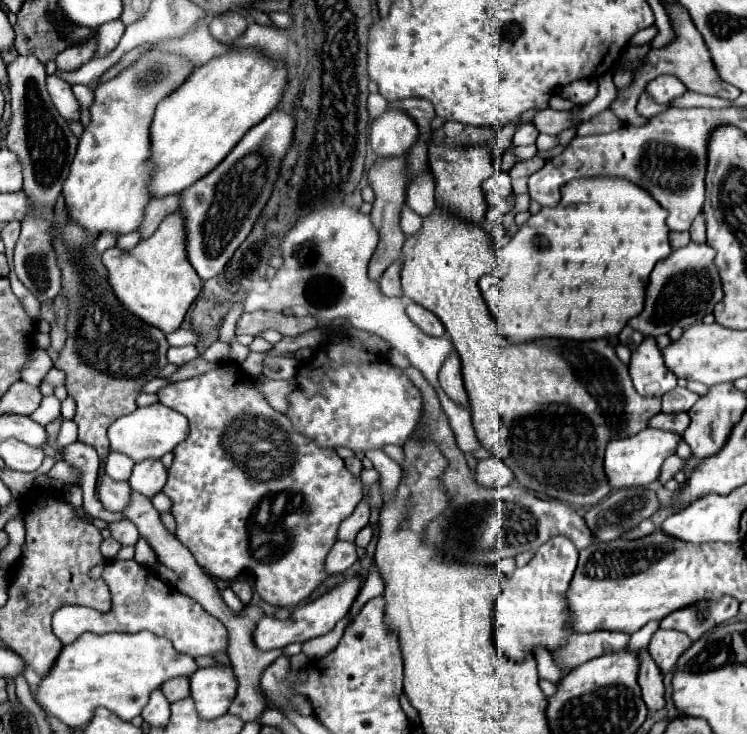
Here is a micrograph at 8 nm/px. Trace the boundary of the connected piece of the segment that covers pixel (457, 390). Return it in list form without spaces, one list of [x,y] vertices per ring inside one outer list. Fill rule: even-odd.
[[[452,353],[444,367],[438,373],[438,381],[440,387],[446,391],[446,395],[456,401],[458,405],[464,405],[464,409],[470,409],[470,399],[468,393],[464,389],[464,381],[462,381],[462,373],[460,373],[460,359],[456,353]]]

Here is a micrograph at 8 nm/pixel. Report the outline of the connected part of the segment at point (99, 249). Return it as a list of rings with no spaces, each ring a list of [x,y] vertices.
[[[108,233],[100,235],[100,237],[96,239],[96,243],[94,243],[94,249],[96,249],[96,253],[104,253],[106,249],[114,247],[114,243],[116,243],[116,237],[118,237],[118,235],[108,235]]]

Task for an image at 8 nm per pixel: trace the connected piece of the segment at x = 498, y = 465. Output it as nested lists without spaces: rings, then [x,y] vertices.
[[[498,457],[482,459],[474,471],[474,479],[486,487],[506,487],[514,483],[514,473]]]

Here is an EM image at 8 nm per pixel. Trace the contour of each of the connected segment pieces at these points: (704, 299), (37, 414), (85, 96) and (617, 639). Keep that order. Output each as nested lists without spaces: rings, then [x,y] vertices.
[[[690,243],[660,261],[650,275],[650,283],[646,287],[644,297],[644,309],[640,315],[628,321],[628,327],[640,331],[644,337],[658,337],[662,333],[668,333],[674,325],[686,329],[694,323],[700,323],[704,315],[712,313],[714,305],[722,299],[720,277],[716,267],[712,265],[714,255],[716,253],[708,245]]]
[[[50,395],[50,397],[42,399],[40,407],[30,415],[30,418],[46,426],[50,421],[54,421],[58,415],[60,415],[60,401],[58,401],[58,397]]]
[[[72,85],[72,91],[82,107],[90,107],[90,103],[94,101],[94,91],[86,85]]]
[[[596,631],[586,635],[572,633],[566,639],[566,643],[560,649],[556,649],[556,653],[552,653],[552,659],[562,671],[574,669],[604,653],[616,653],[624,649],[628,639],[630,639],[628,633],[616,633],[616,631]]]

